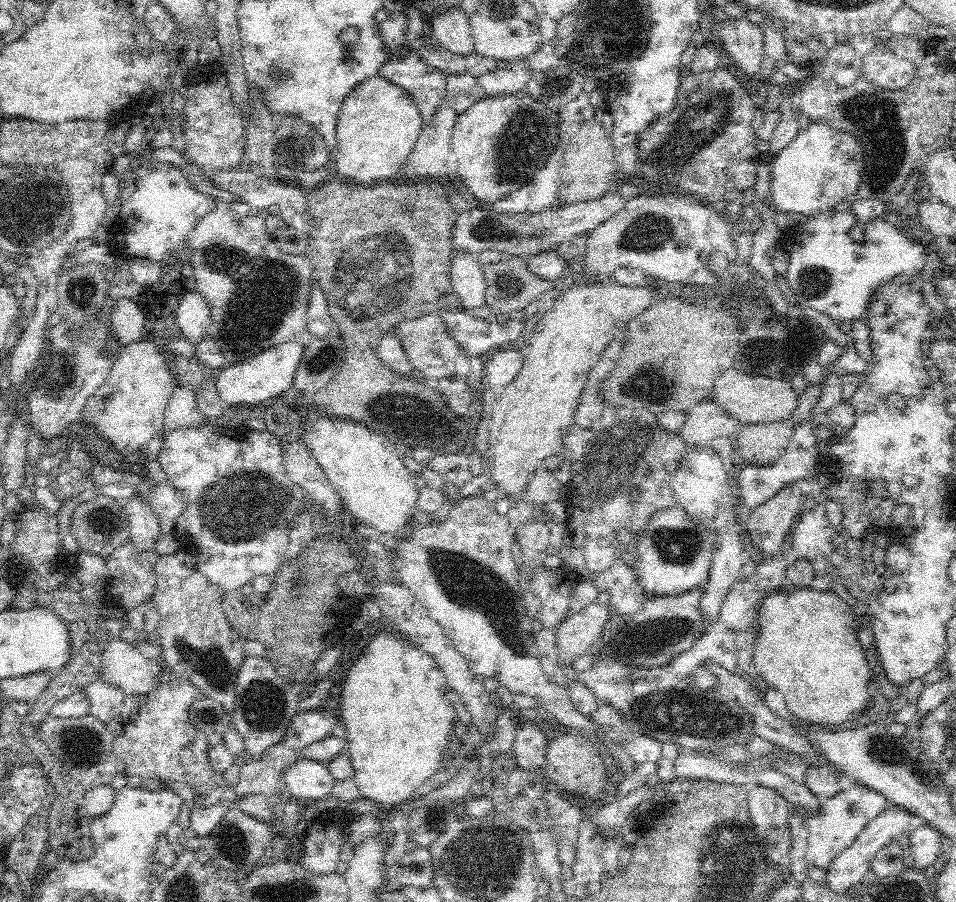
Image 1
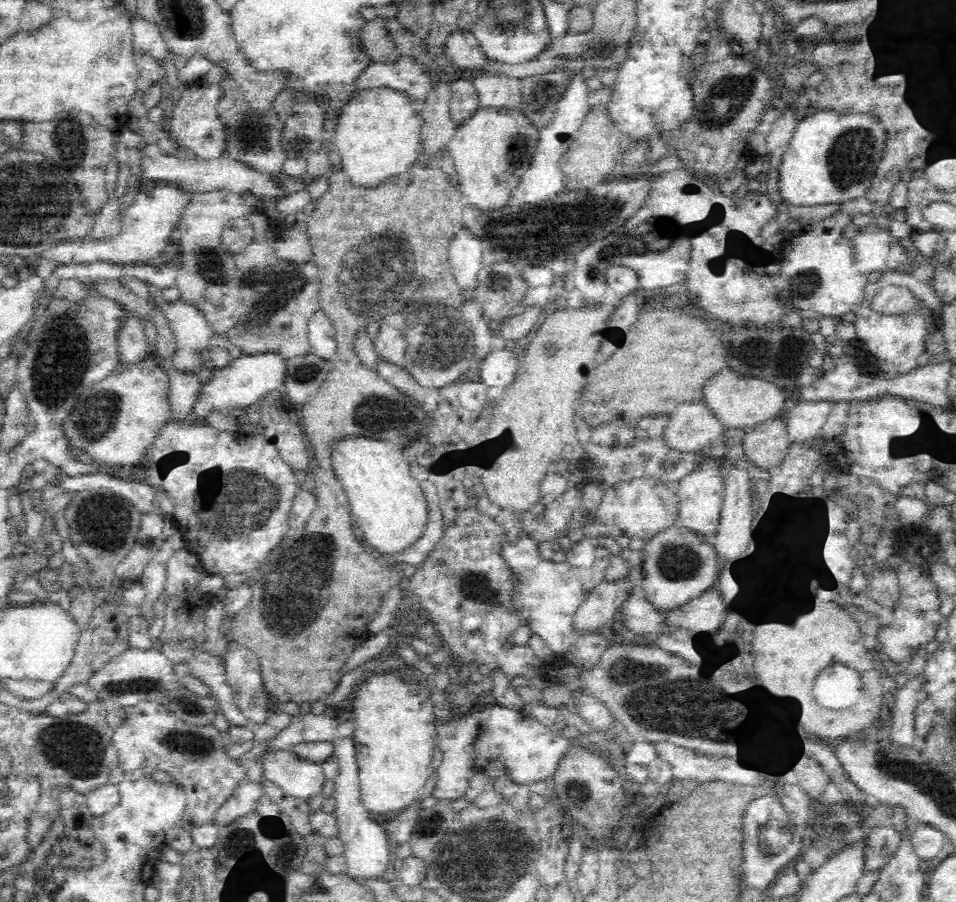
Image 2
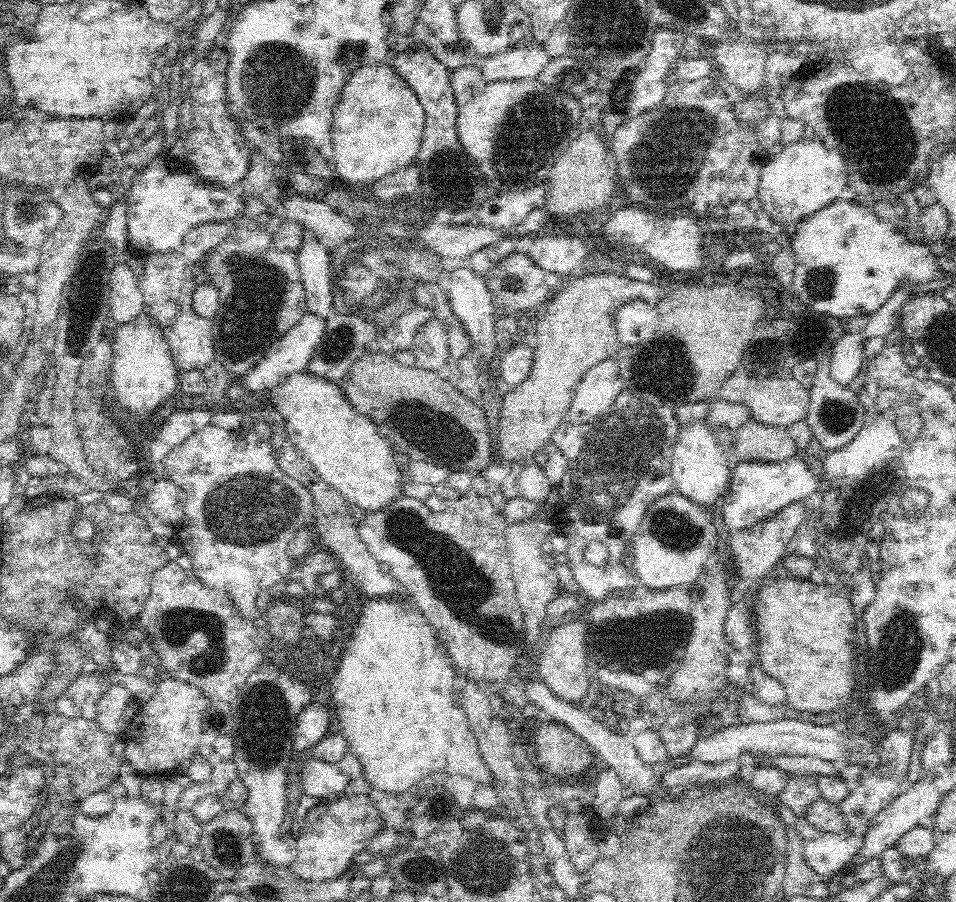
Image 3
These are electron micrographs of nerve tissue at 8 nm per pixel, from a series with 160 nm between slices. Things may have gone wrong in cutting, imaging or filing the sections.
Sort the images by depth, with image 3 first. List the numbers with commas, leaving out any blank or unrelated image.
3, 1, 2

